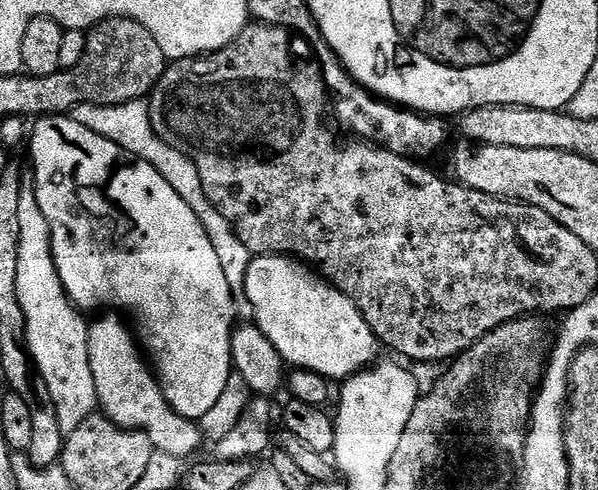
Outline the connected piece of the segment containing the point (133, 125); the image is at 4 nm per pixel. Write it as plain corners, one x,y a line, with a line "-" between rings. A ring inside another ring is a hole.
146,100
126,101
124,105
78,105
73,110
73,116
76,121
89,127
89,131
117,143
117,147
149,163
163,176
165,183
169,183
169,187
173,187
173,191
177,191
177,195
181,195
181,199
185,199
185,203
193,207
197,219
201,219
209,235
209,243
213,243
213,248
217,251
217,259
221,259
221,271
225,271
225,279
229,279
236,314
243,319
254,318
255,312
247,298
247,272
253,254
245,247
245,243
241,243
241,239
237,239
229,219
225,219
225,215
221,215
221,211
217,211
213,203
209,203
209,195
205,195
201,175
194,163
179,149
173,148
156,135
147,107

